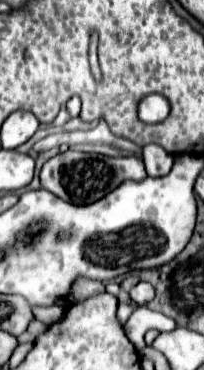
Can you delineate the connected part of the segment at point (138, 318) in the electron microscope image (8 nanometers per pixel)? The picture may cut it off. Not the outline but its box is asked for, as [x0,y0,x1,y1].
[123,307,176,350]

